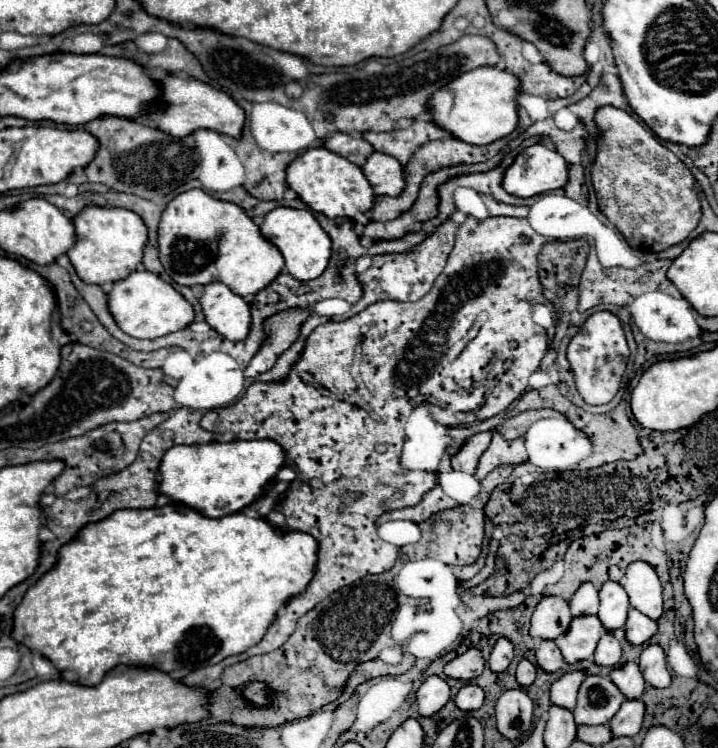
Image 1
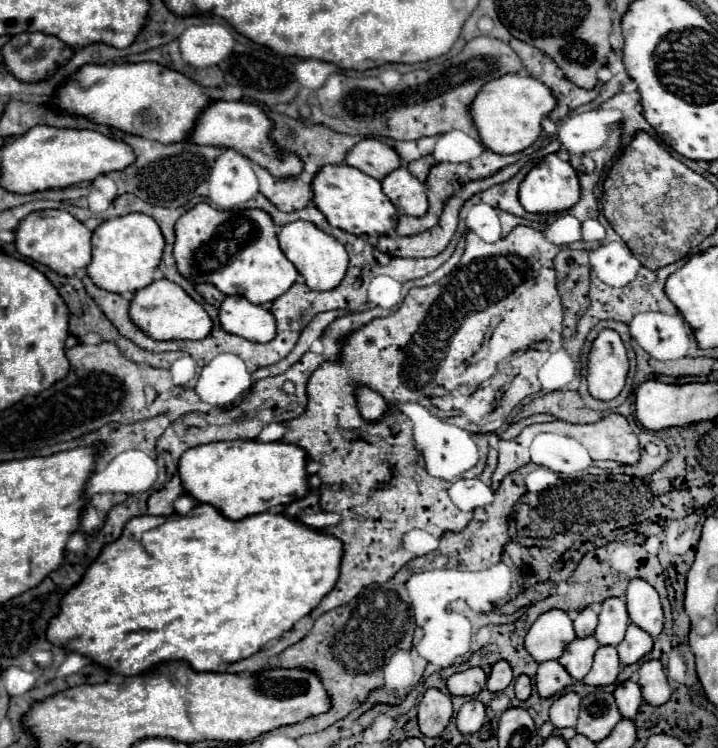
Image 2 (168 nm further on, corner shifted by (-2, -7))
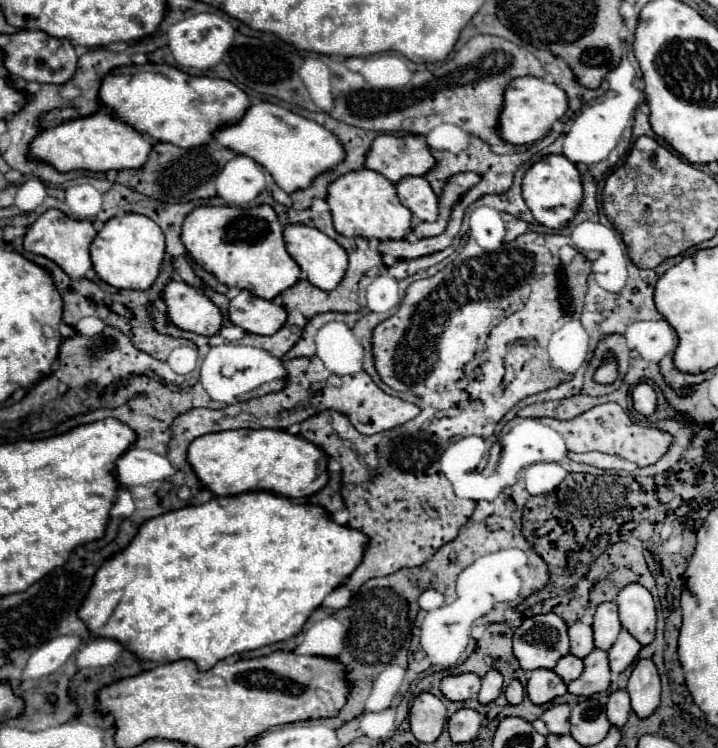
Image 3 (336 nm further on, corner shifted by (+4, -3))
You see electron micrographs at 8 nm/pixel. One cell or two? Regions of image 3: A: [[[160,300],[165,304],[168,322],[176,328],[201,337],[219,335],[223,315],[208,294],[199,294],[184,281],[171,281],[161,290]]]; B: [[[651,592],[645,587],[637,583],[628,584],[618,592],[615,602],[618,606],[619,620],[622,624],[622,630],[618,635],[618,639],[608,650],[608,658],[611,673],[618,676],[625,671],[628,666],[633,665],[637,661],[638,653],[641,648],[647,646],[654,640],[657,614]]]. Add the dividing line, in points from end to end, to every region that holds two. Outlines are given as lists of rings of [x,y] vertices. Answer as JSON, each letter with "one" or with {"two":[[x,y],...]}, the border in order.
{"A":"one","B":{"two":[[623,629],[628,631],[643,646]]}}

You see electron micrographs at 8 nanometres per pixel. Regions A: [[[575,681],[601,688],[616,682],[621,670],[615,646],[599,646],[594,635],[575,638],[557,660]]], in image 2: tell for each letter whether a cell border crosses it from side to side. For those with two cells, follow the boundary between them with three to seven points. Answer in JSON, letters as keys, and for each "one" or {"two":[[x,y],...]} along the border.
{"A":{"two":[[599,646],[593,653],[591,667],[582,680]]}}

